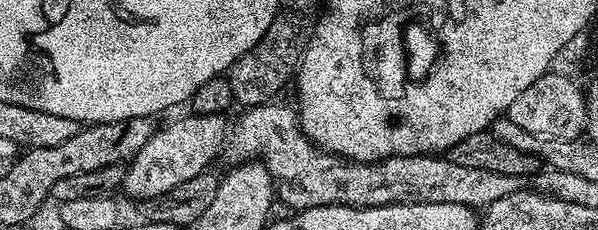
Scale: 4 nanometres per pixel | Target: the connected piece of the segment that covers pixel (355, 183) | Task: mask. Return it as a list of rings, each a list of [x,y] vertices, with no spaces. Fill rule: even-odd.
[[[269,103],[254,105],[243,110],[236,125],[230,129],[230,149],[236,159],[256,159],[268,168],[274,182],[274,193],[289,205],[289,210],[299,211],[326,207],[327,205],[349,205],[350,207],[382,207],[402,203],[458,203],[469,209],[483,210],[490,203],[502,199],[502,195],[517,193],[522,188],[521,178],[502,175],[498,171],[486,171],[478,167],[461,167],[444,155],[421,155],[419,157],[387,157],[381,161],[350,161],[337,153],[320,149],[300,129],[297,110],[291,104]]]

